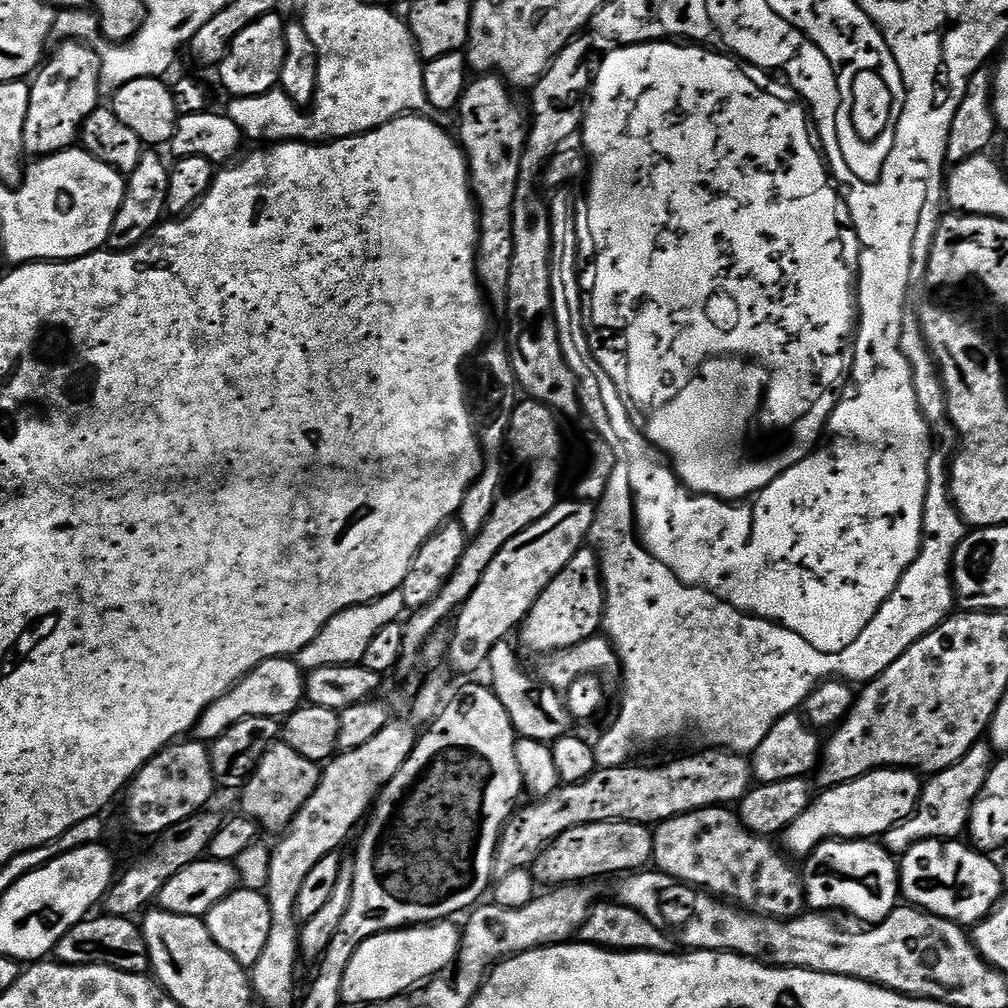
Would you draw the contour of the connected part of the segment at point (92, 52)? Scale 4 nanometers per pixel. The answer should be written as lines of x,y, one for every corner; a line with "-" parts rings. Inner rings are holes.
68,38
56,53
49,55
43,61
42,67
30,80
30,110
26,110
26,130
22,130
22,142
25,153
29,157
52,156
56,152
64,152
79,141
80,128
94,114
94,110
101,107
100,92
100,54
88,44
79,44
79,39

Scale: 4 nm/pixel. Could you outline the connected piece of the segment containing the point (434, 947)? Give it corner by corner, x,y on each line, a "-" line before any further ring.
452,922
421,924
415,928
400,928
397,932
383,932
374,938
366,938
362,946
356,948
354,958
350,958
350,966
346,966
346,974
342,982
342,994
345,1001
352,1004
372,1004
379,1006
384,1000
392,1000
396,996
405,995
417,986
431,981
444,974
444,971
455,965
462,951
462,932

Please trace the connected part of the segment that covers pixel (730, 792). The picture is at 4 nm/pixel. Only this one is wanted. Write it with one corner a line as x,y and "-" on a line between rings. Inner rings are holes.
704,750
701,756
690,756
686,760
678,760
662,768
602,768
587,779
577,784
564,784
555,794
537,802
532,802
529,808
521,807
508,821
500,845
496,851
496,876
514,874
514,870
531,869
536,859
546,851
553,842
568,830
578,826
586,826
594,822
638,822
655,826
670,818
678,818
703,808
719,808
721,806
736,806
743,800
754,786
752,765
749,757
727,750

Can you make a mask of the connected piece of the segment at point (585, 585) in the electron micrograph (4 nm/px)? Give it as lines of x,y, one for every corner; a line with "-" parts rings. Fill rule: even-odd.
585,546
550,582
538,602
518,629
518,637
532,652
555,654
567,652
575,644
589,640
601,631
604,623
604,581
600,575
600,557

